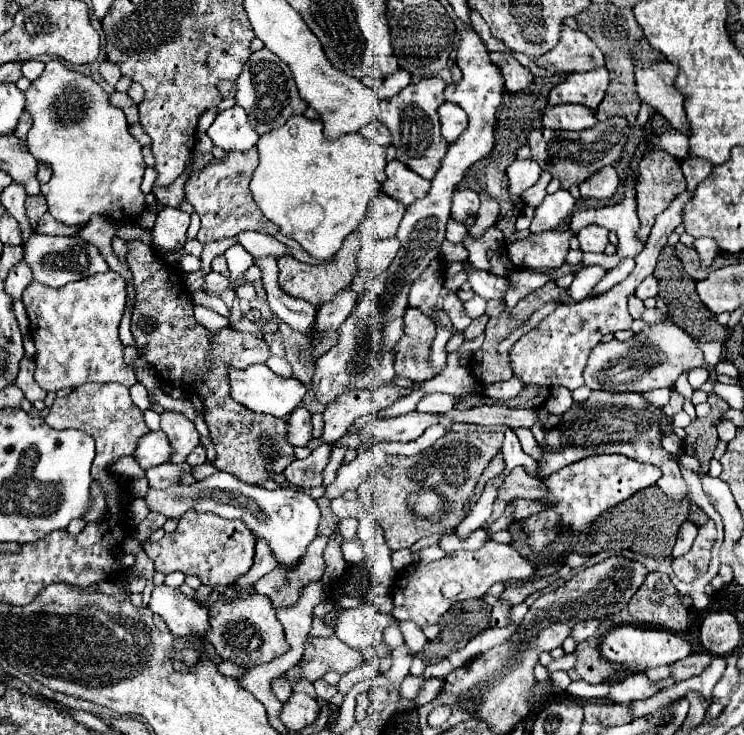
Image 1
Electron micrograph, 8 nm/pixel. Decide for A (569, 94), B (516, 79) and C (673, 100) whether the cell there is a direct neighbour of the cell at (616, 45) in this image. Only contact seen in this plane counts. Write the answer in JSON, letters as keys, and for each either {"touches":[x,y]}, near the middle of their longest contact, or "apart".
{"A":{"touches":[606,88]},"B":"apart","C":{"touches":[635,85]}}

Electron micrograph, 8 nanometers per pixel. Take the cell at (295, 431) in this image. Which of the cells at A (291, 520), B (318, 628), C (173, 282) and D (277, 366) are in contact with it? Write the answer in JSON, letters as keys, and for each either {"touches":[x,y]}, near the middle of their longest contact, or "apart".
{"A":"apart","B":"apart","C":{"touches":[286,435]},"D":"apart"}

